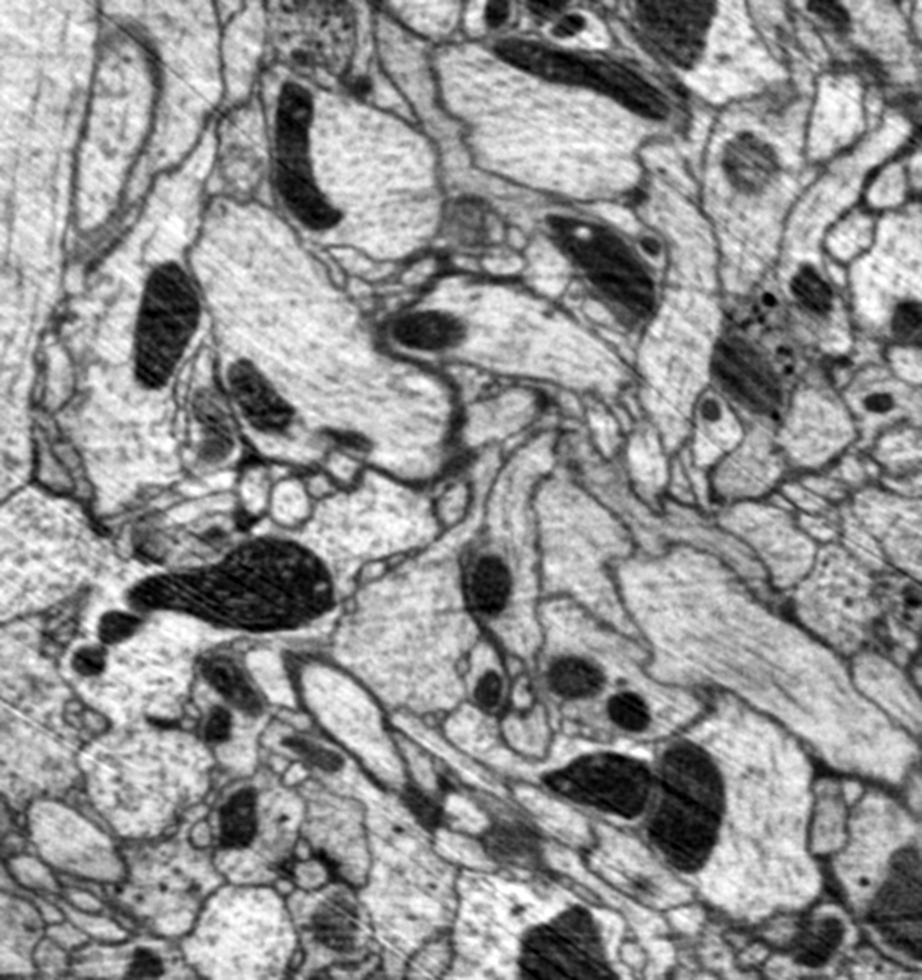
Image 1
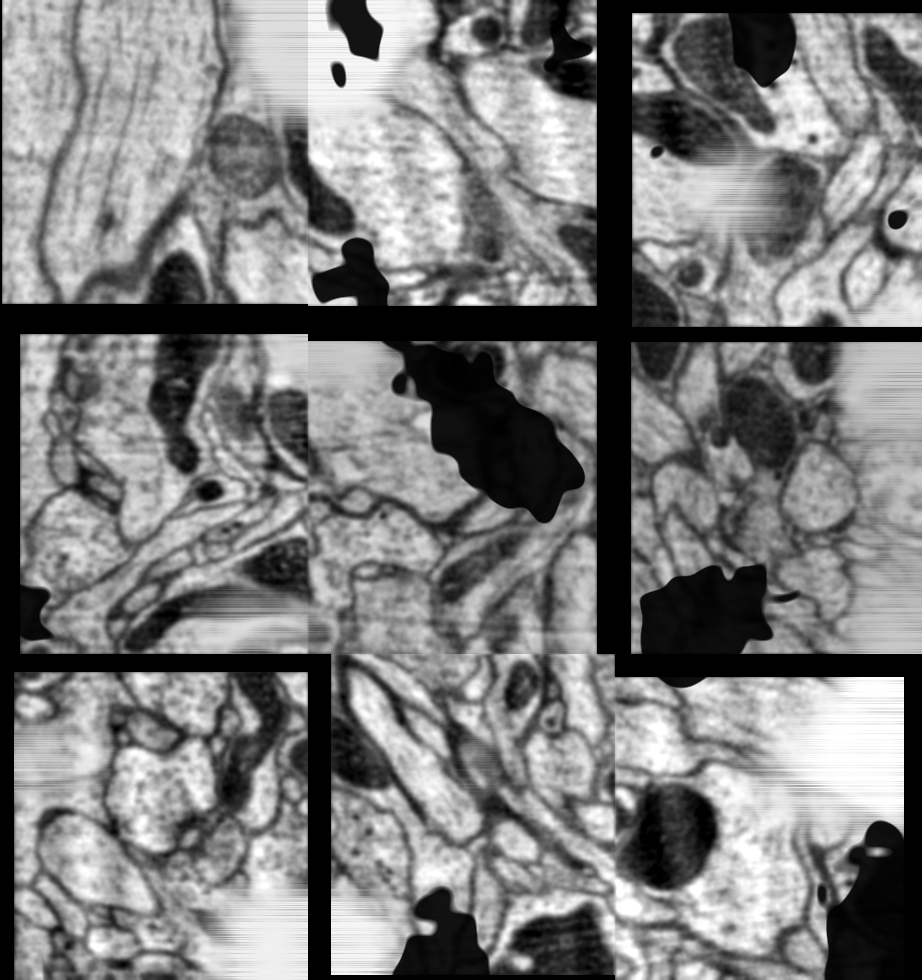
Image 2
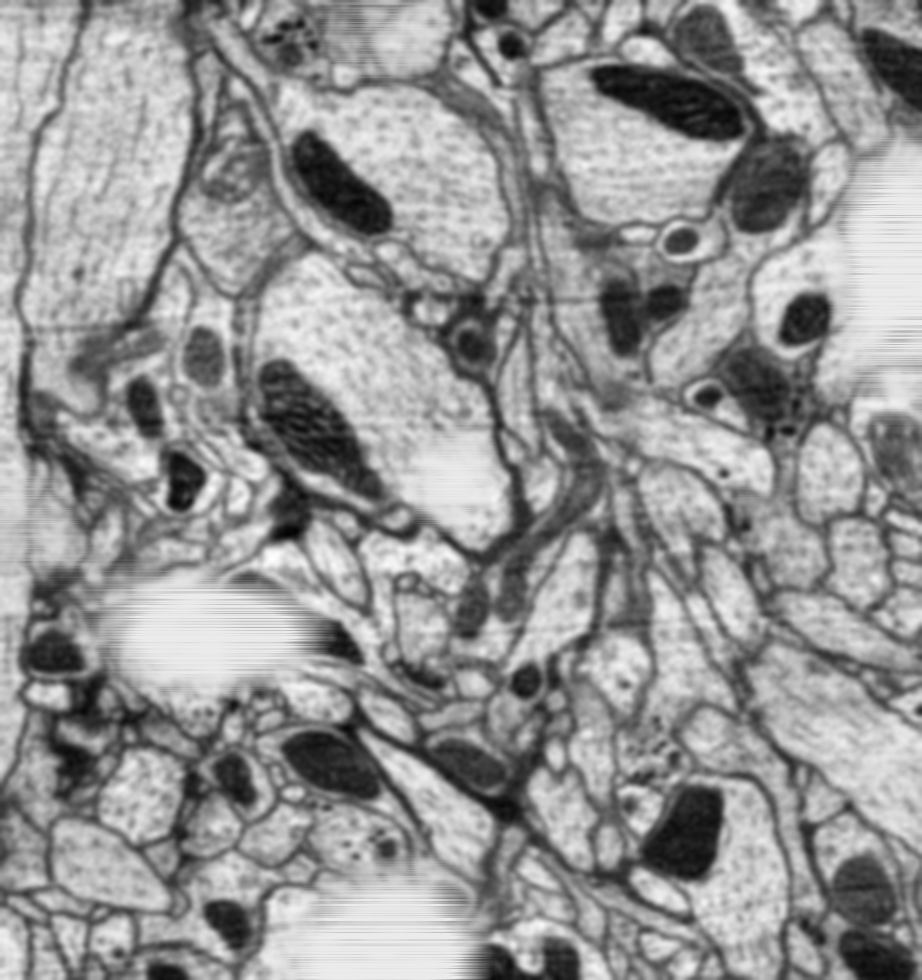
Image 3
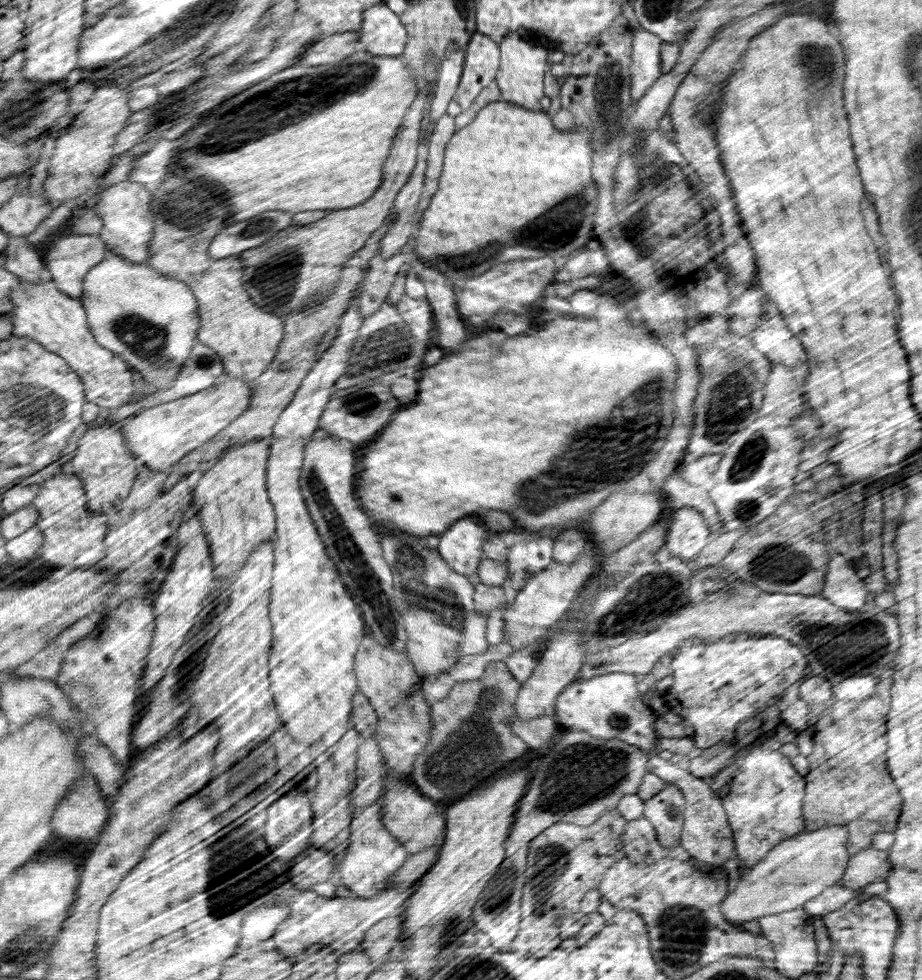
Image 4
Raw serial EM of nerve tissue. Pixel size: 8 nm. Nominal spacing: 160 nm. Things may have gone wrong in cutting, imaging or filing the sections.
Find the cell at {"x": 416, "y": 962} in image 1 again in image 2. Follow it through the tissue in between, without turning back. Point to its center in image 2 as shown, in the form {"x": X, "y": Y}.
{"x": 490, "y": 902}

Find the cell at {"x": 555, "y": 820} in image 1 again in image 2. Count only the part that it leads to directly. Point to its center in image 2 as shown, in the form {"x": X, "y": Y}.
{"x": 609, "y": 824}

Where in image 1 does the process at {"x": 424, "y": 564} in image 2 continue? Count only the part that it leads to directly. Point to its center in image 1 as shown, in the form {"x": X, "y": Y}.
{"x": 142, "y": 621}

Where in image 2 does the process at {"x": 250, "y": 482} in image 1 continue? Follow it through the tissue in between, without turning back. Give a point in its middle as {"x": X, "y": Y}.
{"x": 287, "y": 510}

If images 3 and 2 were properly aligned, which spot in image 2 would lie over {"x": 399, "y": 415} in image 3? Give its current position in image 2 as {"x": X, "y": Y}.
{"x": 382, "y": 436}

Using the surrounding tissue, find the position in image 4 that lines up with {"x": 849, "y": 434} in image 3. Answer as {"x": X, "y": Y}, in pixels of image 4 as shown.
{"x": 83, "y": 413}

